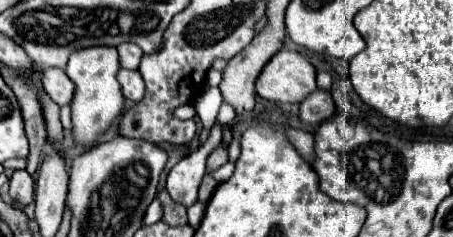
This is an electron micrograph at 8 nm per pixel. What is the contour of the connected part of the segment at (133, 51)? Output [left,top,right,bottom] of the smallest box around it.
[117,42,143,70]

